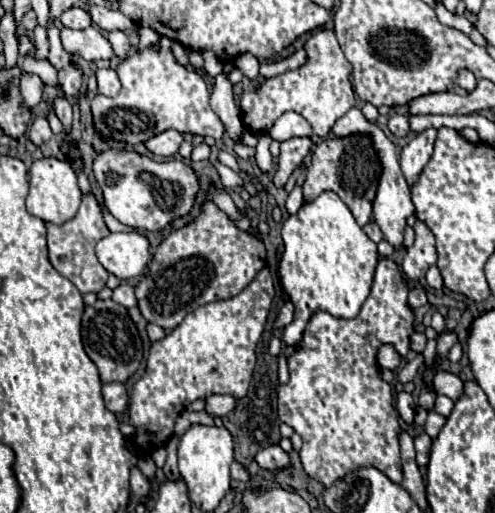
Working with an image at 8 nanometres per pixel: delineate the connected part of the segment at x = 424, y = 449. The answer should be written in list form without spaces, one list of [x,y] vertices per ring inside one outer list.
[[[427,433],[417,435],[415,449],[417,449],[417,465],[425,467],[429,463],[429,455],[431,455],[431,437]]]

